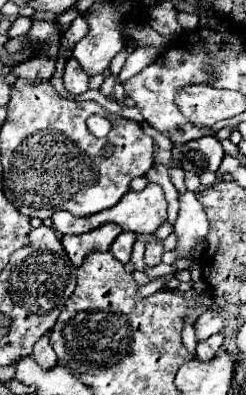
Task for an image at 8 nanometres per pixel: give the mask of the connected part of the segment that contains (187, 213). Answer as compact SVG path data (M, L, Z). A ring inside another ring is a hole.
M186 191L178 199L181 208L179 208L179 216L175 222L175 234L179 238L177 252L181 254L181 258L175 262L175 266L177 266L177 270L183 270L193 264L193 258L187 258L187 254L195 248L195 244L199 240L203 240L207 236L209 224L207 224L205 208L197 200L195 192Z

